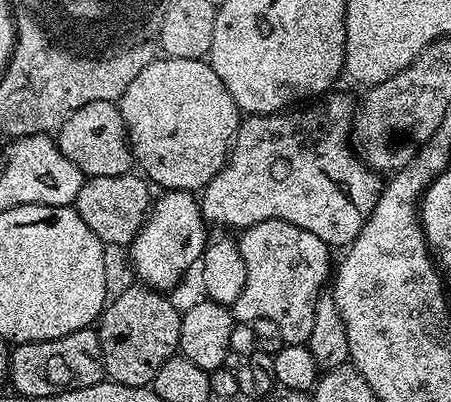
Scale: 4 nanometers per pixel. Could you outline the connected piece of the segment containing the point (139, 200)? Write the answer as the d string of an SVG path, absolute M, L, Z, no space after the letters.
M135 172L122 175L98 175L89 177L82 183L82 191L78 191L74 202L76 214L98 235L105 246L131 246L132 239L138 235L141 225L149 215L154 204L154 193L149 182Z

